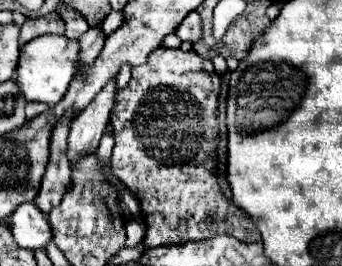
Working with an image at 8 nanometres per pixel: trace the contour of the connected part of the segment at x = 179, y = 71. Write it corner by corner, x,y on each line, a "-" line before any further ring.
158,48
150,54
148,62
132,68
132,78
126,88
118,90
116,94
116,104
110,112
110,126
114,134
114,150
112,150
112,174
134,194
134,198
140,204
140,212
146,224
146,236
144,236
144,246
146,248
156,248
156,246
168,246
168,244
184,244
184,242
194,242
194,240
208,240
216,234
230,234
242,242
260,242
260,232
256,230
256,224
248,214
244,214
234,202
222,192
218,186
218,160
216,160
216,148
218,148
218,98
222,90
222,78
214,72
214,66
210,60
200,58
196,52
184,52
184,50
168,50
168,48

